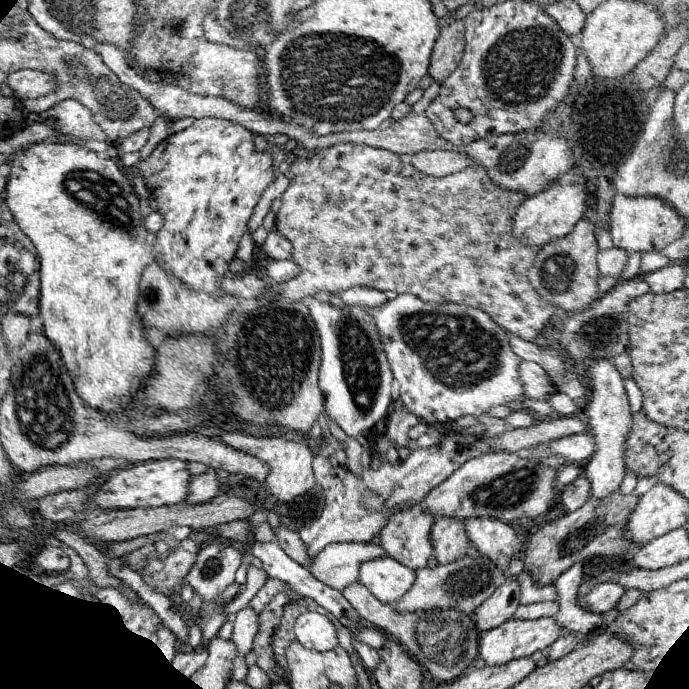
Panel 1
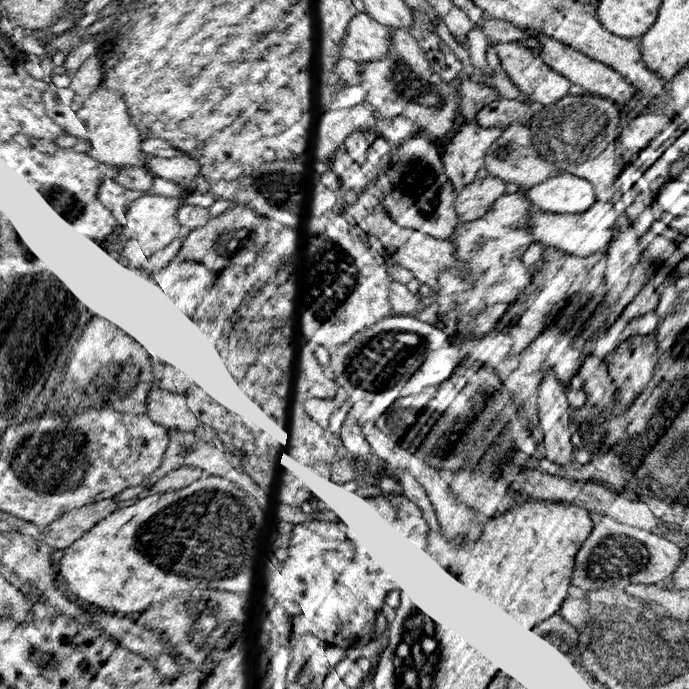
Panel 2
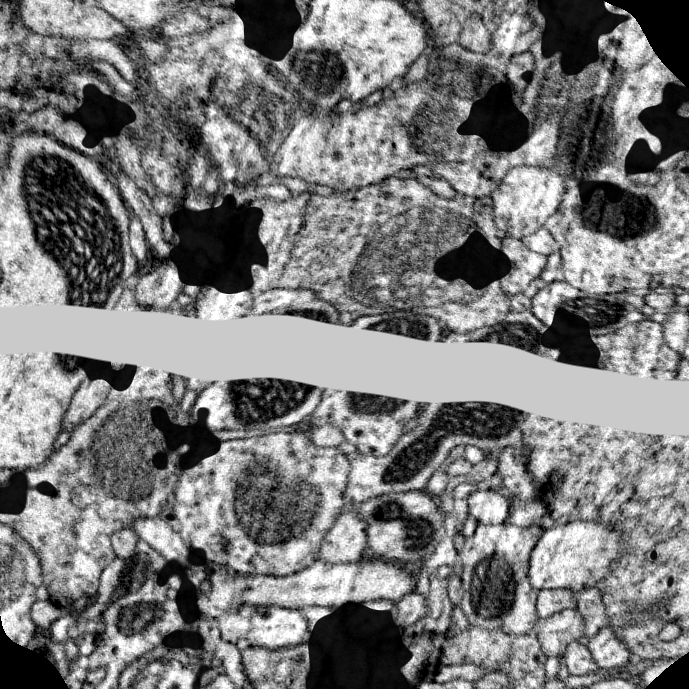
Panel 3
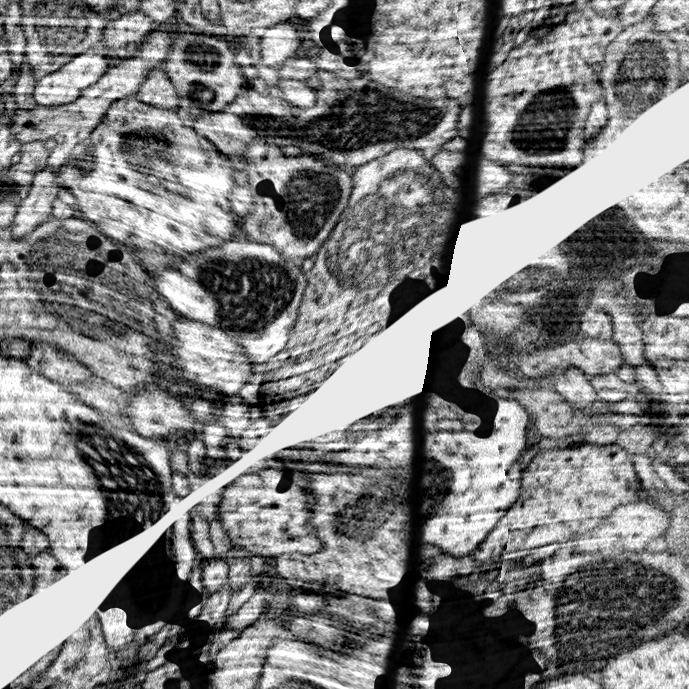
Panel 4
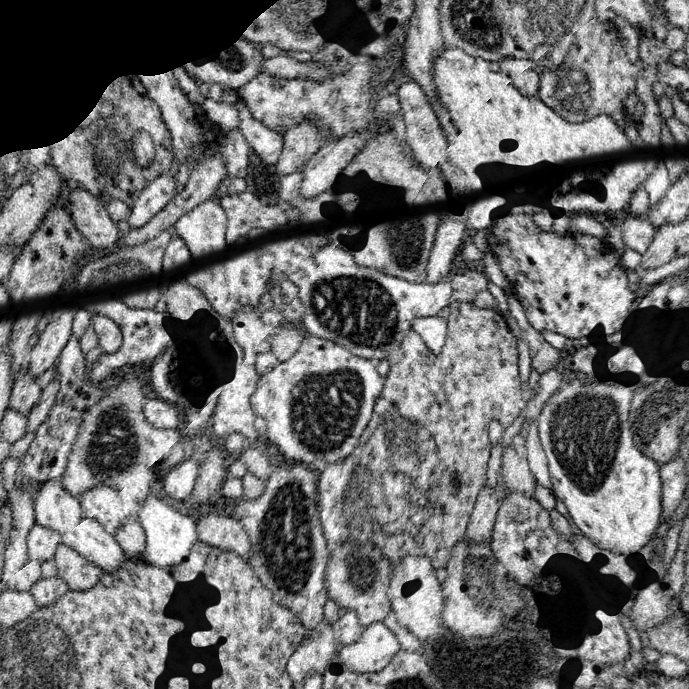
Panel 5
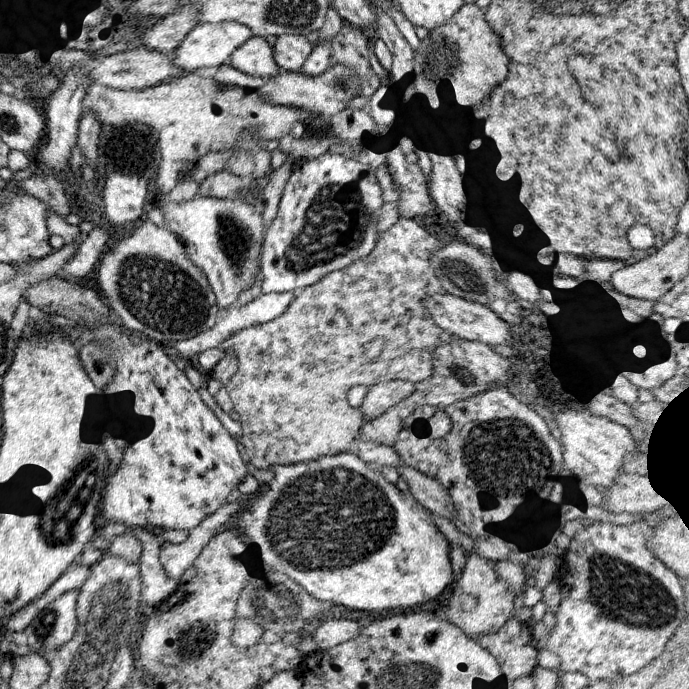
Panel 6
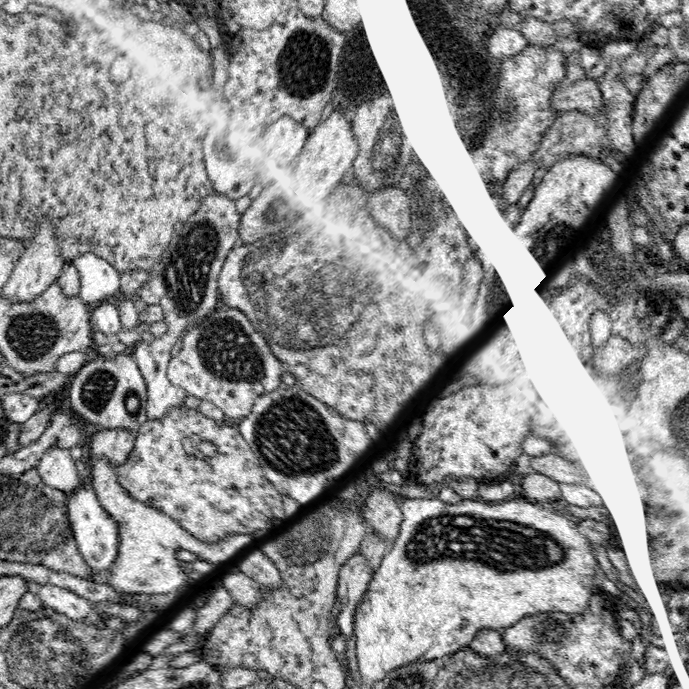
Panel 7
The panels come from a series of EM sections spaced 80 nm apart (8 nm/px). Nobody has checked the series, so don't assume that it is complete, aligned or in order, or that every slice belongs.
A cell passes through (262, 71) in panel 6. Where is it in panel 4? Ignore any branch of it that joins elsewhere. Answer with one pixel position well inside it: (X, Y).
(149, 172)

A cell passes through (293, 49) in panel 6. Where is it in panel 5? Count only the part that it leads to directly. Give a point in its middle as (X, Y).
(189, 305)

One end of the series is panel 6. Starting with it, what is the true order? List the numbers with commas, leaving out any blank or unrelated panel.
6, 1, 2, 5, 7, 4, 3

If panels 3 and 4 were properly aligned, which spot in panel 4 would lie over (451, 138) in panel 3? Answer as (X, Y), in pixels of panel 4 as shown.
(481, 312)

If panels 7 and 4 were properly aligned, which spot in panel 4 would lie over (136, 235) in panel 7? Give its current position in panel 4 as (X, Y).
(392, 58)

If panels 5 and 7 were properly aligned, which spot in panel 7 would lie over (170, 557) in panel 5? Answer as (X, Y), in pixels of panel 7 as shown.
(96, 269)

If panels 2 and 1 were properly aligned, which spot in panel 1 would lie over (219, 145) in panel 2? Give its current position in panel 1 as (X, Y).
(672, 313)

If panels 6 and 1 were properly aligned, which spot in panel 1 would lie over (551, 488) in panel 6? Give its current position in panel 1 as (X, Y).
(551, 27)

